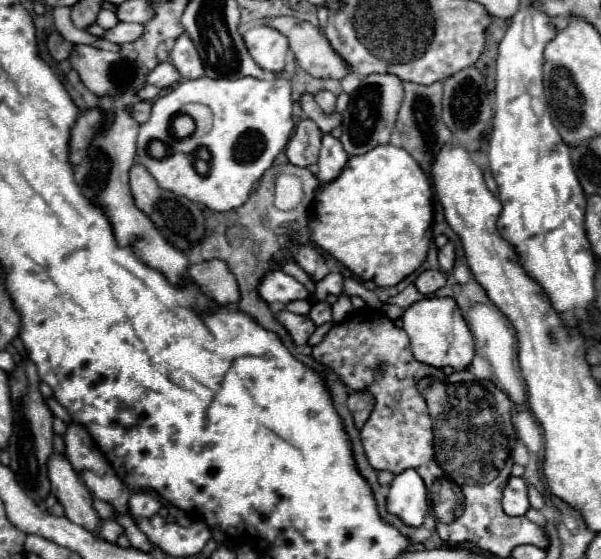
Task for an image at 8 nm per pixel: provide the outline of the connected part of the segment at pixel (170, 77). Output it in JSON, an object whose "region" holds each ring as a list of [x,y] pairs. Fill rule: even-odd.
{"region":[[[159,63],[149,75],[147,75],[147,83],[159,87],[159,89],[165,89],[165,87],[171,87],[175,81],[179,81],[181,75],[179,71],[171,65],[171,63]]]}

